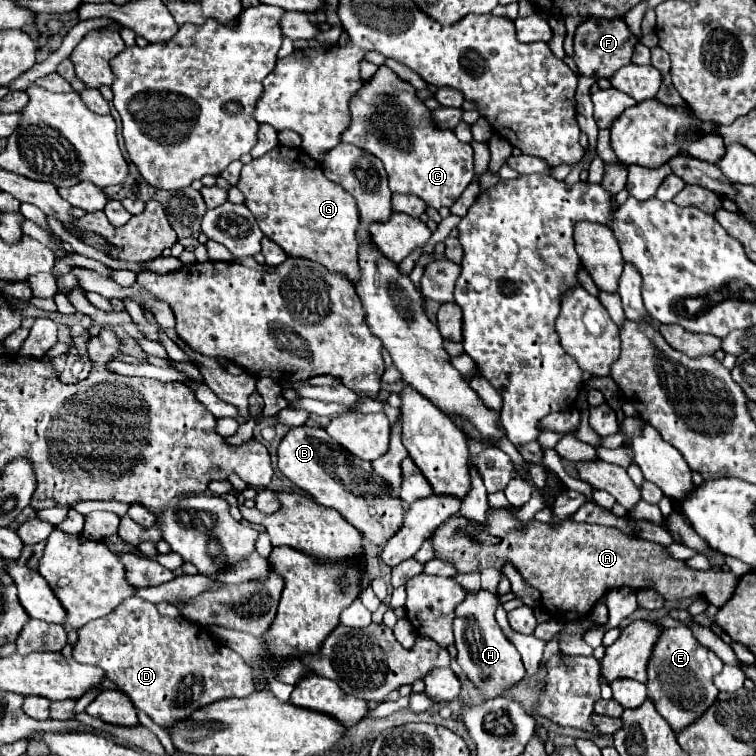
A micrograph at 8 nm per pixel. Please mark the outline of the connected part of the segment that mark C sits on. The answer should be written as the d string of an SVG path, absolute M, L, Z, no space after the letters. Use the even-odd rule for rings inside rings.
M385 65L379 67L377 73L361 85L361 89L349 101L349 111L351 111L351 123L343 131L341 141L361 147L381 159L389 175L389 189L393 193L411 193L423 199L429 207L441 209L441 207L451 207L459 199L459 195L465 191L465 187L473 181L475 173L473 173L471 145L461 143L453 131L441 131L433 123L431 109L417 97L415 87L399 79L397 73L391 73L389 67Z

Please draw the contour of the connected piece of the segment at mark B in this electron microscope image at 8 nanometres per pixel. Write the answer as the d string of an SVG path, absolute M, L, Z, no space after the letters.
M301 425L293 427L281 441L279 451L279 471L293 481L297 487L315 497L319 505L337 509L351 525L355 525L365 537L381 545L387 541L403 523L403 509L399 499L393 499L385 481L377 477L369 461L353 457L347 453L325 427Z

